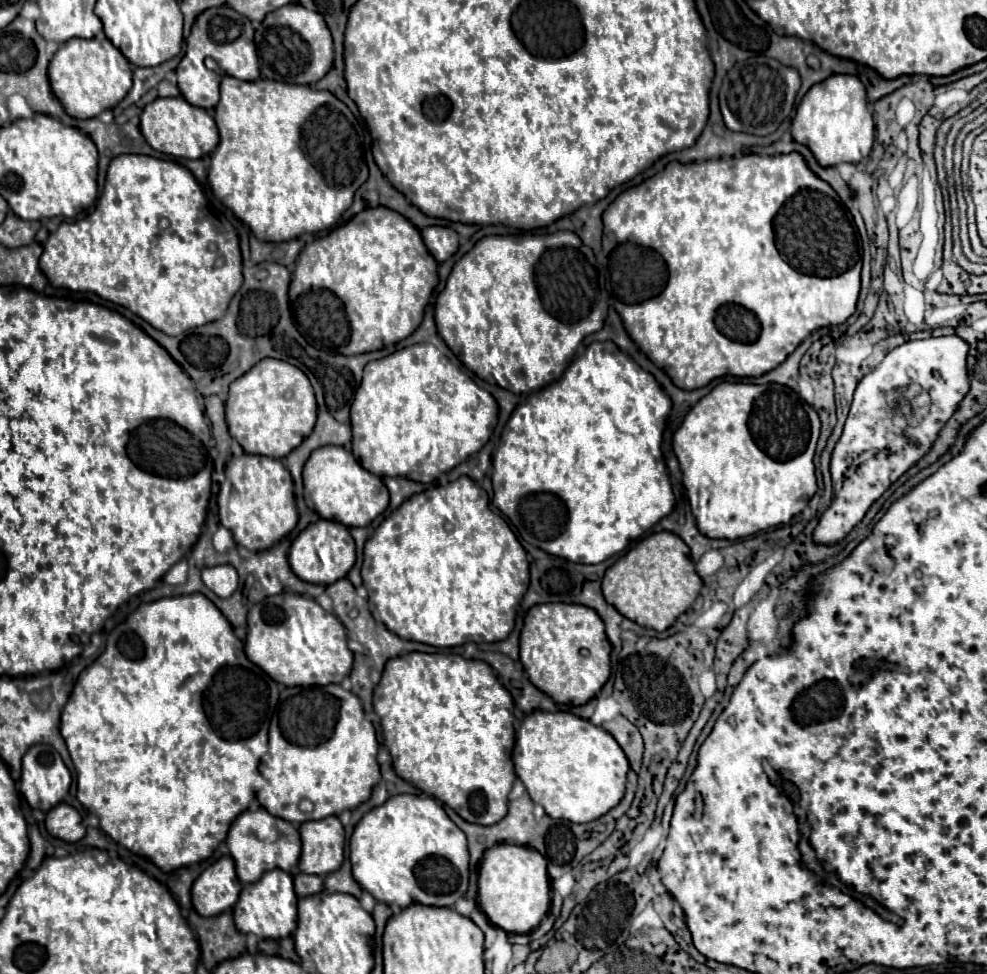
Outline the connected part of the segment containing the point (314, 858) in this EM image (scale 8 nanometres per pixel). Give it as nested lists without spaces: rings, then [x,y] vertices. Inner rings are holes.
[[[337,816],[303,822],[299,826],[299,834],[303,842],[299,858],[301,872],[325,876],[339,870],[339,866],[343,864],[345,828]]]

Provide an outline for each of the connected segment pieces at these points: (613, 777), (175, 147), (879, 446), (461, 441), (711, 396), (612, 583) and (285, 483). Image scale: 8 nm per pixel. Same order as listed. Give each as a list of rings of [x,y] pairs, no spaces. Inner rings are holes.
[[[571,712],[527,714],[517,732],[513,762],[531,800],[543,806],[551,818],[591,822],[607,814],[625,794],[629,762],[617,740]]]
[[[183,96],[177,98],[157,98],[143,108],[141,114],[141,134],[151,148],[177,158],[203,158],[219,144],[219,132],[213,116],[199,106],[191,106]]]
[[[959,336],[911,340],[899,348],[893,348],[885,360],[857,384],[843,436],[839,438],[831,456],[833,502],[819,518],[813,532],[815,544],[835,546],[841,542],[865,518],[871,504],[931,450],[935,436],[939,436],[939,428],[943,428],[943,424],[947,424],[947,420],[959,410],[963,396],[967,396],[971,388],[967,352],[969,344]],[[907,384],[919,384],[931,396],[931,412],[919,426],[915,426],[913,434],[907,428],[901,430],[895,426],[891,416],[885,416],[885,392]]]
[[[413,344],[413,346],[407,346],[403,350],[397,350],[381,360],[375,360],[371,364],[367,364],[365,368],[365,376],[363,376],[363,382],[355,394],[355,400],[351,404],[351,428],[353,428],[353,456],[361,462],[361,466],[365,470],[369,470],[371,474],[377,474],[381,478],[385,476],[405,476],[405,478],[411,478],[411,480],[417,480],[417,482],[431,482],[435,480],[439,474],[443,472],[449,472],[451,468],[455,468],[459,462],[463,462],[467,456],[479,452],[485,442],[489,440],[493,428],[497,424],[497,402],[495,398],[485,392],[483,388],[479,388],[467,374],[463,374],[455,364],[451,364],[451,360],[439,352],[433,344]]]
[[[745,382],[717,384],[689,410],[673,434],[673,452],[683,472],[683,486],[687,490],[697,528],[707,538],[739,540],[789,522],[817,492],[813,456],[819,434],[819,414],[787,386]]]
[[[663,530],[637,542],[625,556],[607,568],[603,576],[603,596],[625,618],[663,632],[695,602],[701,584],[687,544],[673,532]]]
[[[243,454],[239,458],[231,458],[225,466],[225,482],[220,484],[217,506],[219,522],[233,534],[239,546],[245,546],[251,552],[271,548],[297,524],[297,506],[293,498],[291,474],[279,460],[267,456]]]

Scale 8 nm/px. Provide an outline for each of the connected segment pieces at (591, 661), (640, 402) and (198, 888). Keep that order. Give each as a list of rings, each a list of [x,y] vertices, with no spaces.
[[[537,604],[525,614],[519,658],[529,680],[559,704],[585,704],[599,694],[611,674],[611,644],[599,614],[581,604]]]
[[[593,342],[581,356],[577,356],[567,372],[553,384],[549,384],[545,390],[531,394],[531,398],[517,406],[509,418],[509,422],[503,428],[499,448],[493,454],[493,504],[511,520],[511,524],[517,528],[517,532],[523,536],[525,542],[553,554],[559,558],[567,558],[571,562],[581,564],[597,564],[607,560],[609,556],[625,550],[633,540],[637,540],[643,532],[647,532],[653,524],[657,524],[663,516],[667,516],[673,510],[675,498],[667,474],[667,466],[661,452],[661,440],[663,440],[663,428],[665,418],[671,408],[671,398],[663,392],[663,388],[657,384],[657,380],[645,372],[639,364],[633,362],[633,358],[617,348],[615,342]]]
[[[231,856],[219,858],[193,884],[193,906],[201,916],[217,916],[235,906],[241,882]]]

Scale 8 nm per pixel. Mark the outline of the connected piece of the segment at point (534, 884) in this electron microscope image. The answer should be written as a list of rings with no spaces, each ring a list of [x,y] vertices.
[[[495,844],[487,848],[479,866],[479,906],[487,918],[513,934],[527,934],[547,914],[551,904],[551,880],[547,876],[547,860],[527,846]]]

